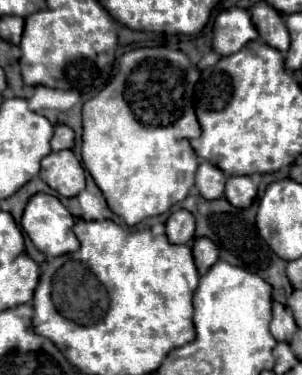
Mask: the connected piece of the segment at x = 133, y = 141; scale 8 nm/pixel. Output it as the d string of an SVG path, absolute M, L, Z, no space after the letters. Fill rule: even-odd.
M166 46L134 48L122 54L118 72L83 105L82 164L104 192L110 210L128 226L134 226L148 216L164 214L170 206L184 200L194 186L194 174L200 160L190 146L190 138L200 136L200 124L192 106L192 90L198 78L200 72L182 50Z

